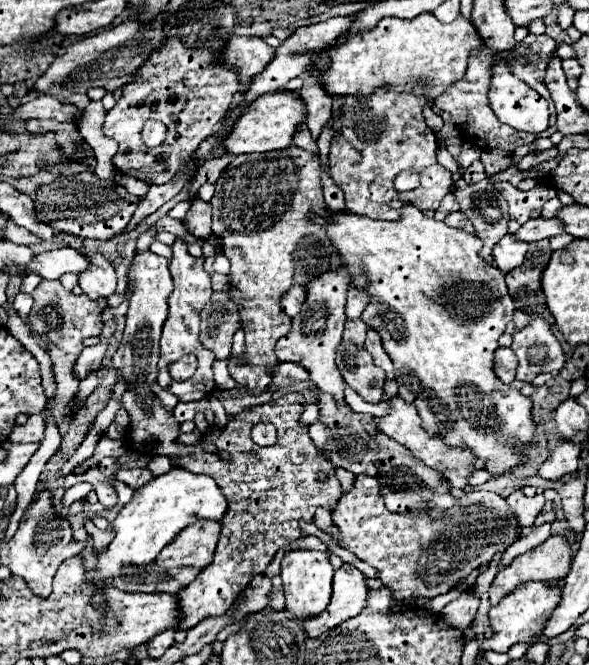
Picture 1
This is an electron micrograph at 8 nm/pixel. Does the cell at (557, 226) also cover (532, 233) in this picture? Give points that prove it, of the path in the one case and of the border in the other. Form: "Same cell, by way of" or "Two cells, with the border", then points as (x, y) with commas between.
Same cell, by way of (544, 229)

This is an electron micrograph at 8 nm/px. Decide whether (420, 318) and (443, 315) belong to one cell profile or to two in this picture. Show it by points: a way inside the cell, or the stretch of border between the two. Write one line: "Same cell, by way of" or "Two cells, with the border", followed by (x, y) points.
Same cell, by way of (432, 317)

